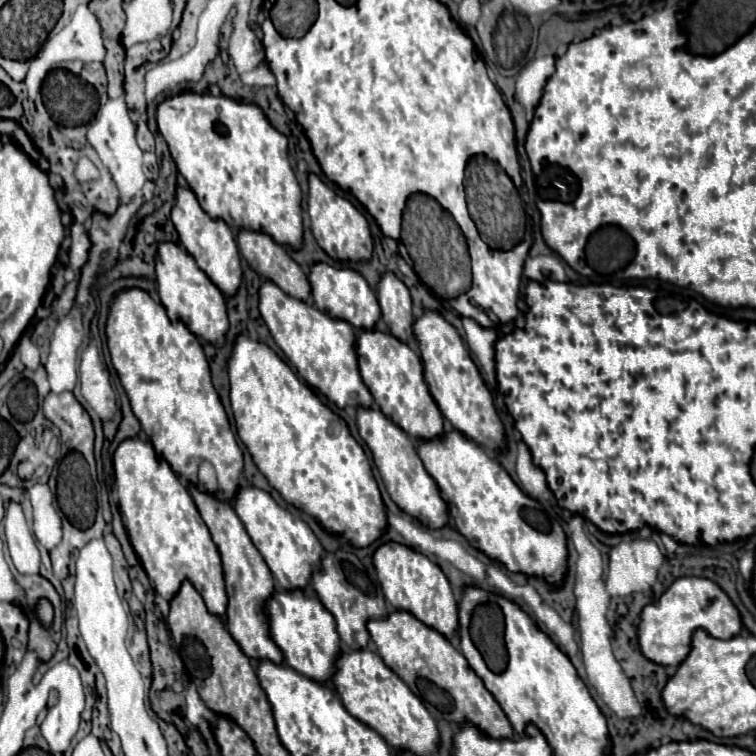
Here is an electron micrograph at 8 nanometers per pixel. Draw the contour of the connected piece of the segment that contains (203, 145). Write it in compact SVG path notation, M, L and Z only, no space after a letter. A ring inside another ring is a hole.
M185 92L185 94L179 94L179 96L175 96L175 98L167 98L165 102L159 104L159 108L157 108L157 124L159 124L159 132L161 132L161 136L165 138L169 150L171 150L171 156L173 156L173 160L175 160L175 164L177 164L179 174L185 178L187 186L189 186L191 192L197 196L201 208L203 208L213 220L225 220L225 222L227 222L231 228L235 228L235 230L243 230L243 228L245 228L245 230L255 230L255 232L269 234L277 244L291 246L293 250L299 250L299 248L303 246L301 188L299 188L297 178L295 178L295 174L293 174L293 170L291 170L291 164L289 164L289 156L287 156L287 138L285 138L281 132L277 132L277 130L269 124L269 120L265 118L265 114L261 112L259 106L255 106L255 104L243 104L243 102L235 102L235 100L231 100L231 98L223 98L223 96L215 98L215 96L211 96L211 94L203 94L203 96L199 96L199 94L193 94L193 92ZM217 124L223 124L223 126L227 128L227 134L219 134L219 132L215 130Z

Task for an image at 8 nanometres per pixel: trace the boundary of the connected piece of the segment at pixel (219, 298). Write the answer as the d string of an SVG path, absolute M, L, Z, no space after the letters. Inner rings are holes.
M165 242L165 244L159 244L155 268L157 268L157 292L169 318L173 322L183 322L189 328L189 332L203 338L205 342L223 346L229 330L225 296L207 278L207 274L195 264L193 256L187 254L185 248L181 248L179 244Z

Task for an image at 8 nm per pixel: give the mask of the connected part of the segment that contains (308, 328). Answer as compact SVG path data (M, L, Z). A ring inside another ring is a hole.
M265 280L259 290L259 312L275 340L289 362L297 368L299 376L315 390L319 390L327 400L335 402L339 408L371 408L373 396L365 388L361 374L357 372L357 352L353 352L355 330L351 324L331 318L329 314L317 310L311 302L301 302L285 294L279 286Z

